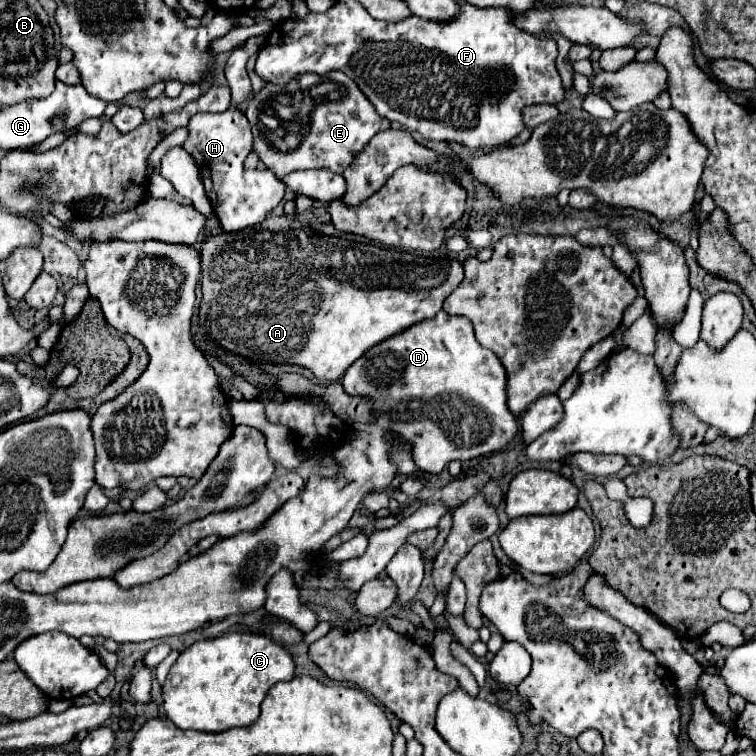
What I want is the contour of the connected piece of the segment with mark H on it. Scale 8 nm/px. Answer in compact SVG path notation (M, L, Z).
M229 108L221 113L199 113L190 119L187 130L189 138L183 146L199 166L205 192L221 228L235 232L263 222L283 200L285 184L269 170L243 168L243 160L251 152L251 128L245 114L239 108Z

